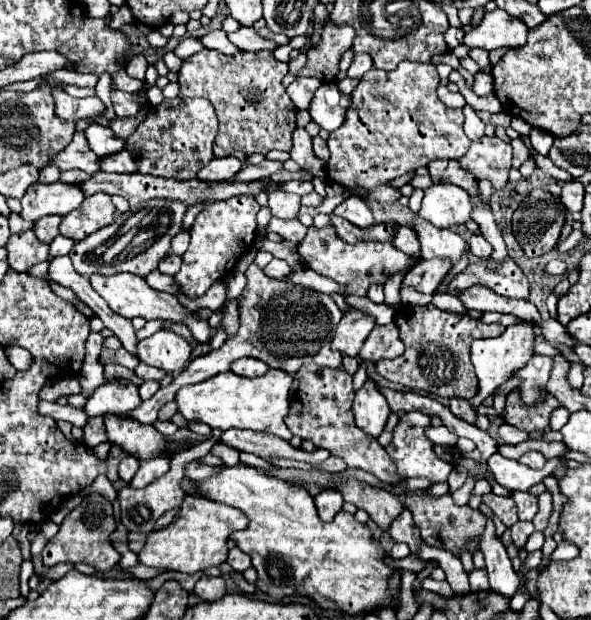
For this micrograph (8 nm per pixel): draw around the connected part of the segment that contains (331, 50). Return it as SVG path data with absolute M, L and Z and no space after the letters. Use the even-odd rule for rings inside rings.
M327 20L321 42L315 48L307 48L307 64L299 70L299 76L313 76L321 82L333 82L339 72L339 60L343 52L351 48L353 28L333 26Z

